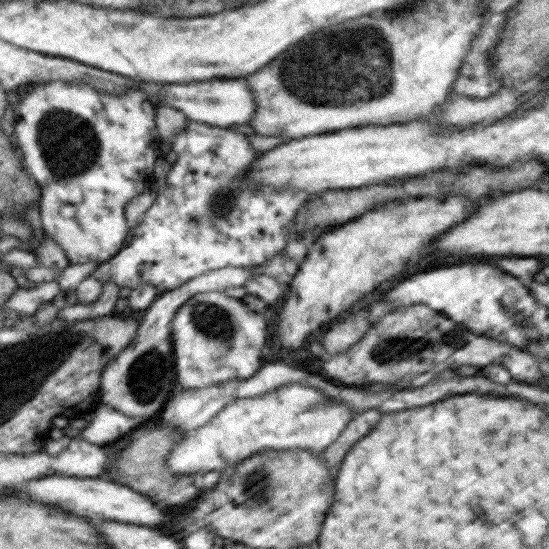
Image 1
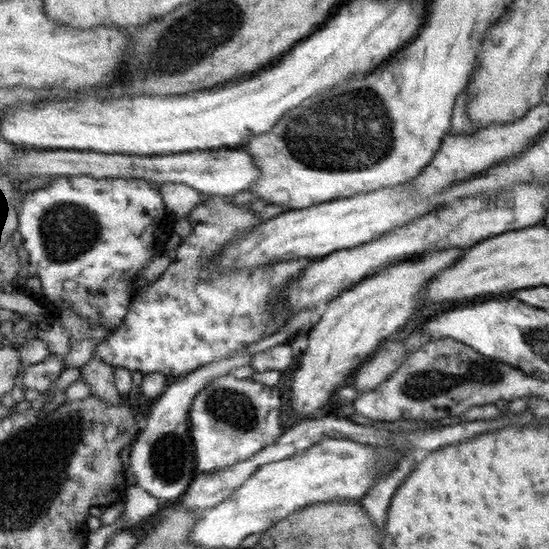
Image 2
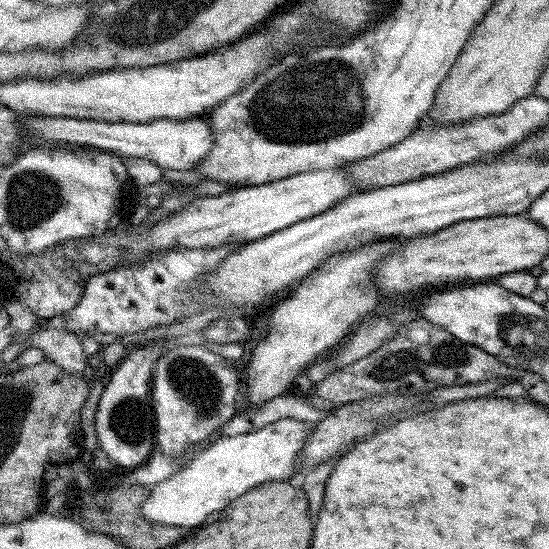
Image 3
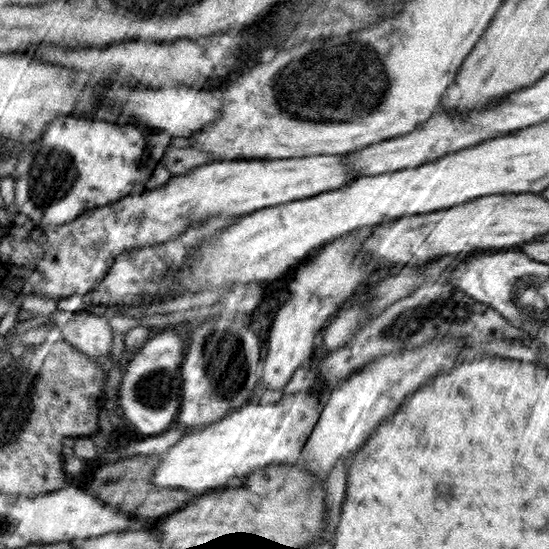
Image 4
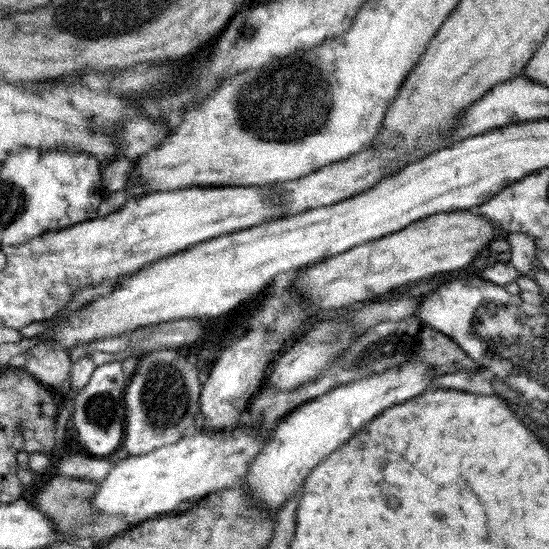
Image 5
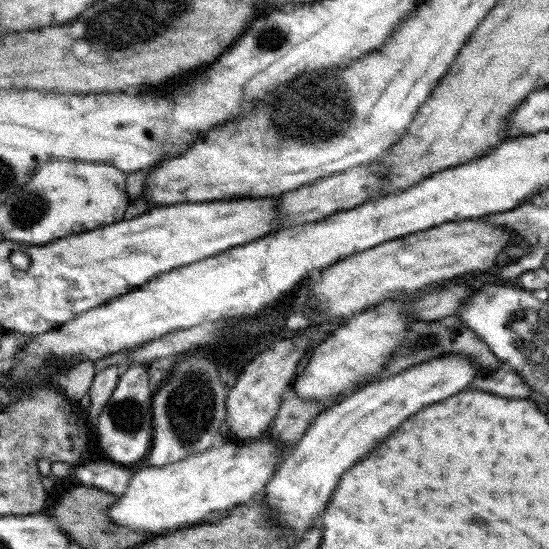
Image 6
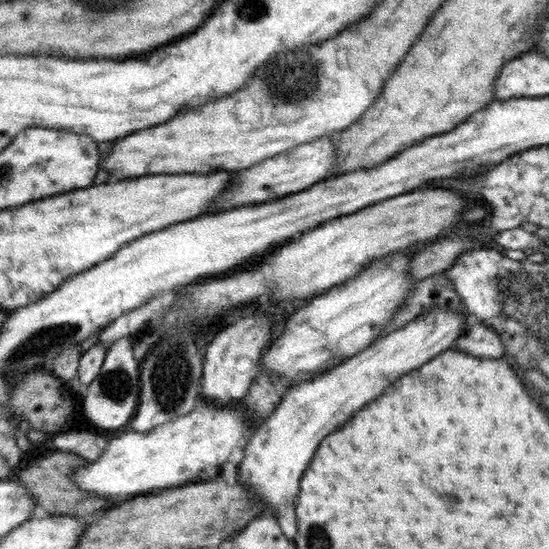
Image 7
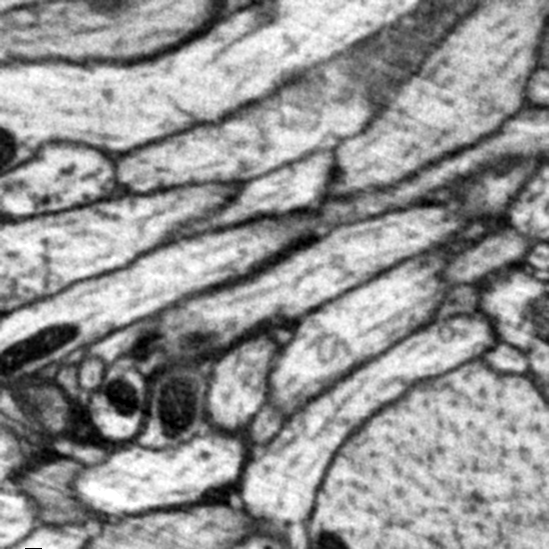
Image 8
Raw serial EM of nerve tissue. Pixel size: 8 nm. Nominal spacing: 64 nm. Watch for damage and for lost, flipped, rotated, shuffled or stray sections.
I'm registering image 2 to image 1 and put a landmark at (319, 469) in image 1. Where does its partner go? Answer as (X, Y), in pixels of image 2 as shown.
(370, 512)

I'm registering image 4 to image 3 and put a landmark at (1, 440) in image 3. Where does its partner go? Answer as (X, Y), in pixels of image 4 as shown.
(20, 414)

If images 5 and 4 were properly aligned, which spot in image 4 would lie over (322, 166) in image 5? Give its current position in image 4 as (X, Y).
(369, 143)

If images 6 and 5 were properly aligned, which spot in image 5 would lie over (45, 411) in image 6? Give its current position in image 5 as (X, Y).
(20, 404)

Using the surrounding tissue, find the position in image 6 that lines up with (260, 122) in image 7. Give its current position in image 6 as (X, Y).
(281, 152)

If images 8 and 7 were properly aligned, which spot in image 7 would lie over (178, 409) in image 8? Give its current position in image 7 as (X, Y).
(169, 393)

